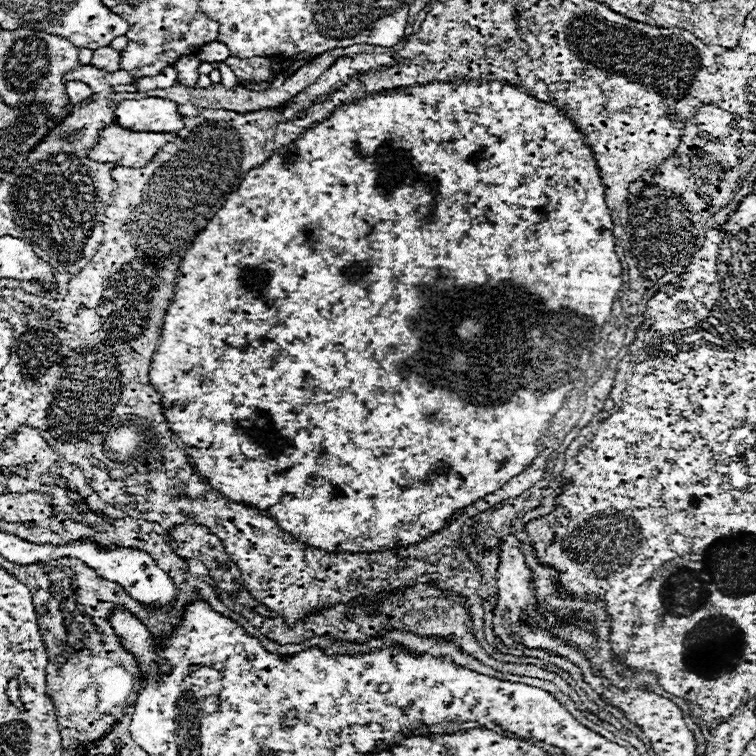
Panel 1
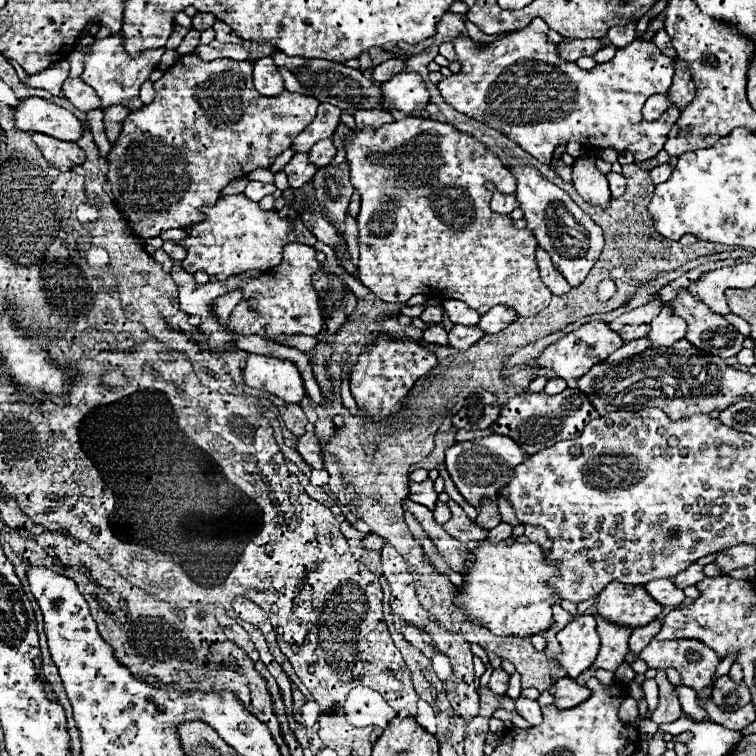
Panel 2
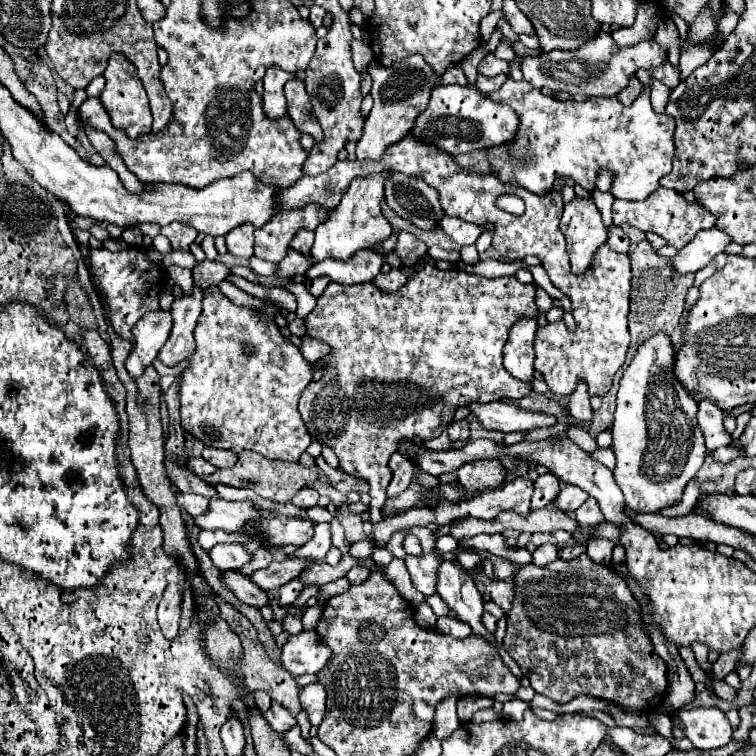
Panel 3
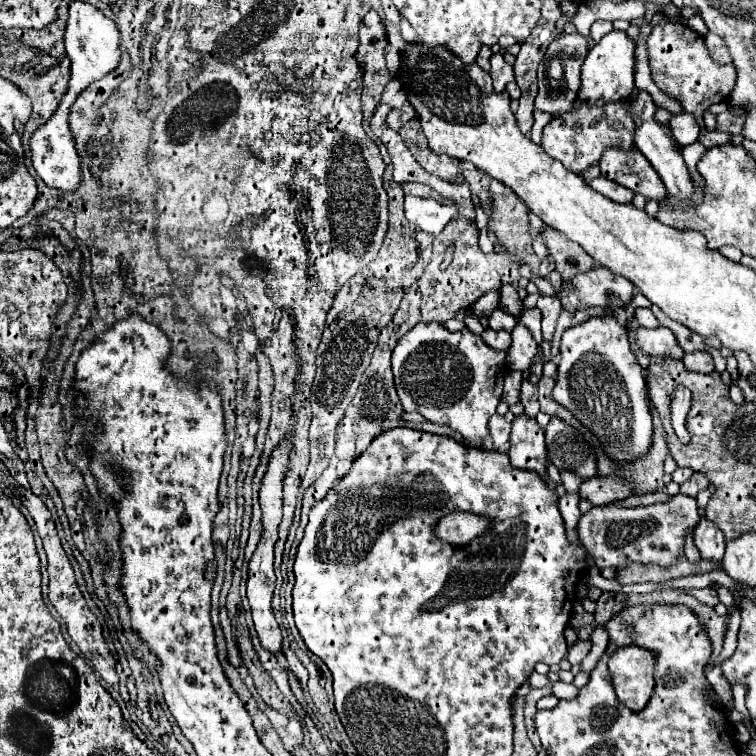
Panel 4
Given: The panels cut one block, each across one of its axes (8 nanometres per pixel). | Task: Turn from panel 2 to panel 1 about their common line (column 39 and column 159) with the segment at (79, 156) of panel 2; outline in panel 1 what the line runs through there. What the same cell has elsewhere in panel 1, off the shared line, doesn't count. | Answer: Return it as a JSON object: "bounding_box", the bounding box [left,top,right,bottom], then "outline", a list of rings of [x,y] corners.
{"bounding_box":[88,124,176,166],"outline":[[[108,124],[100,130],[96,146],[88,150],[88,158],[98,162],[118,162],[118,166],[146,166],[156,150],[174,136],[176,134],[172,132],[132,132]]]}

